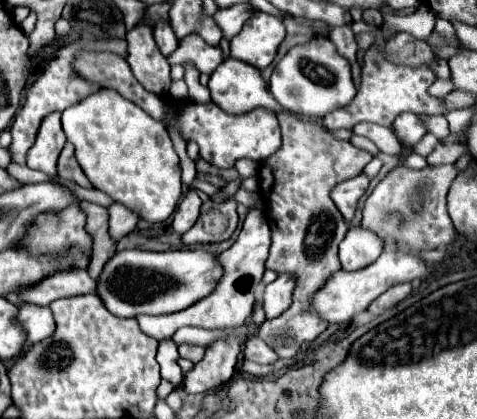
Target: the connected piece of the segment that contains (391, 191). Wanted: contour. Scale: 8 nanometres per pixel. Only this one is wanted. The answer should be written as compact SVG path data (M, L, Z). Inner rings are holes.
M397 165L391 169L379 185L373 189L373 193L367 197L363 205L363 221L361 225L379 233L387 247L393 247L395 241L405 241L415 249L435 249L439 245L449 245L455 239L455 227L447 213L445 197L447 191L457 175L455 165L439 165L439 167L425 167L425 169L409 169L407 165ZM415 183L431 183L431 195L427 197L427 207L423 207L423 215L415 215L407 203L407 195L411 195L411 187Z

